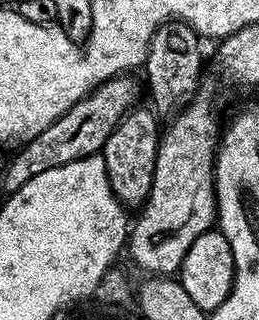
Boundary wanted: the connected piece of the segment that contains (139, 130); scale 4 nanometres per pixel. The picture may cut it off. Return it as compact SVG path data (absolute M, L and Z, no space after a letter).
M140 109L128 111L127 116L116 125L114 132L110 132L102 151L110 188L125 208L139 208L150 196L150 184L154 184L156 153L160 147L162 126L158 124L157 115L151 109Z

